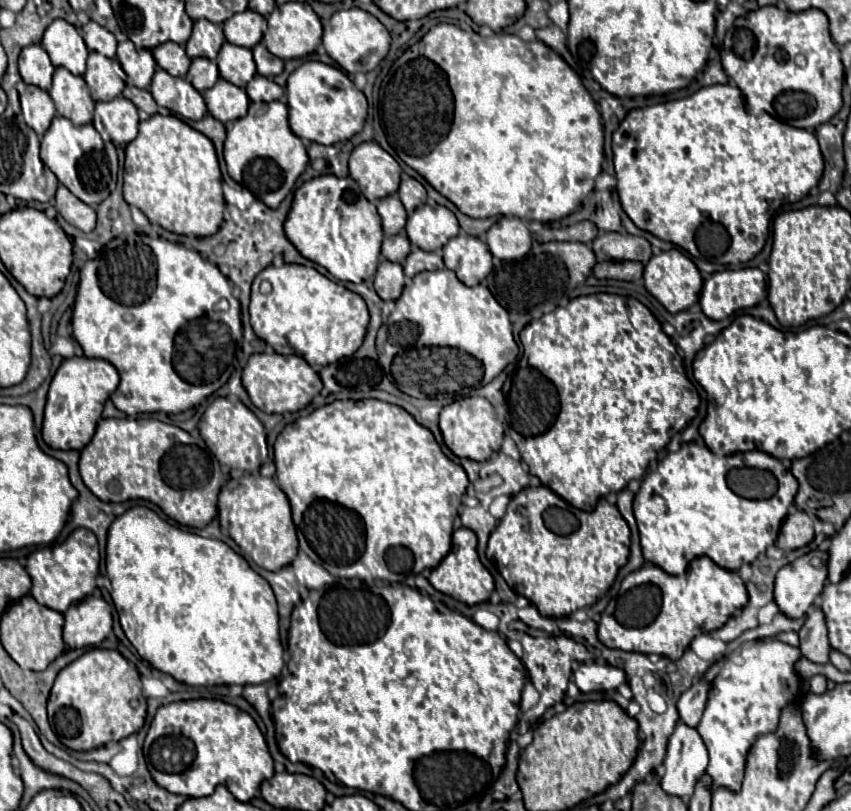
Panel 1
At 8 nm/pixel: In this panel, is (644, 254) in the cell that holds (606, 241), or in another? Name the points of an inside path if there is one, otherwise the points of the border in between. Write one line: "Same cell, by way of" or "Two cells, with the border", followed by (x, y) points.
Same cell, by way of (610, 238)

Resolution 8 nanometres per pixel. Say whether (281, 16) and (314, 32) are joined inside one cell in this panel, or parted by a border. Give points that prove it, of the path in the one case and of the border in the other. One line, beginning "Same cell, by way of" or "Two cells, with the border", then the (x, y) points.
Same cell, by way of (299, 23)

